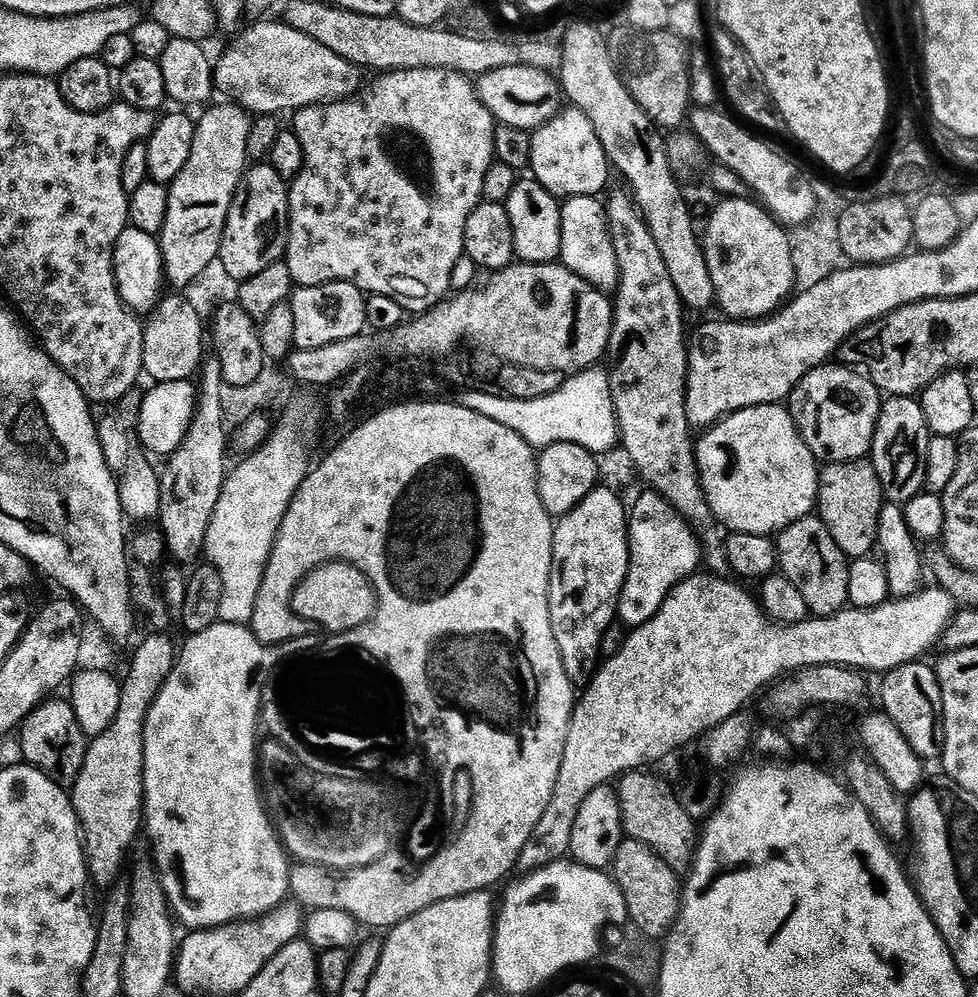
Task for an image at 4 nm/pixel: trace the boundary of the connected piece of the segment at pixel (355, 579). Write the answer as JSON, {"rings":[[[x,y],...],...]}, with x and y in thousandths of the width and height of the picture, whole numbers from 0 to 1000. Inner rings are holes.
{"rings":[[[339,563],[323,570],[303,589],[299,613],[308,622],[321,623],[338,635],[357,634],[379,622],[384,613],[384,597],[368,570],[352,563]]]}

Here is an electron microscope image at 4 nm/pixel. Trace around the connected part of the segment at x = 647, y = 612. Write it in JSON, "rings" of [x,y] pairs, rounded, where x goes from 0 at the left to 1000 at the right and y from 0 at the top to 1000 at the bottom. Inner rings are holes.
{"rings":[[[658,492],[650,507],[645,507],[642,519],[642,551],[646,559],[642,565],[642,579],[634,593],[632,622],[642,626],[643,631],[669,620],[688,590],[709,577],[715,571],[712,569],[718,566],[718,546],[707,525],[680,497]]]}

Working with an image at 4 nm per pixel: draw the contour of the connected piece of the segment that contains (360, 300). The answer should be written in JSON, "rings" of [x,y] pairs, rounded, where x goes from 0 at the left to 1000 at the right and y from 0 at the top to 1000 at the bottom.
{"rings":[[[337,283],[325,287],[304,288],[297,298],[301,315],[301,343],[307,351],[321,351],[369,336],[374,329],[373,294],[361,285]]]}

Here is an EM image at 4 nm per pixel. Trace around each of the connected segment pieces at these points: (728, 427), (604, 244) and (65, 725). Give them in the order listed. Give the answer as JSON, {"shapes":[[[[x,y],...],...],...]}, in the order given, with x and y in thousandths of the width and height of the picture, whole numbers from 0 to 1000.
{"shapes":[[[[780,405],[747,413],[717,437],[720,438],[717,439],[716,446],[711,446],[710,449],[712,470],[716,472],[716,486],[720,489],[720,498],[724,501],[729,518],[745,535],[789,538],[801,534],[822,518],[831,517],[838,469],[833,455],[824,447],[805,408]]],[[[583,197],[573,205],[573,255],[577,268],[608,289],[626,291],[633,286],[632,259],[623,233],[619,202],[608,197]]],[[[46,701],[37,707],[33,715],[19,727],[20,746],[25,749],[24,765],[32,766],[40,774],[45,774],[59,789],[73,791],[84,772],[84,764],[88,760],[88,752],[92,745],[84,728],[80,728],[80,720],[76,716],[73,705],[69,701]]]]}

